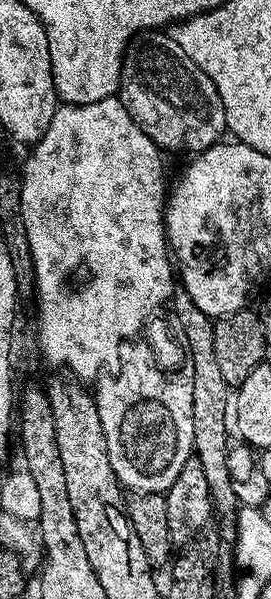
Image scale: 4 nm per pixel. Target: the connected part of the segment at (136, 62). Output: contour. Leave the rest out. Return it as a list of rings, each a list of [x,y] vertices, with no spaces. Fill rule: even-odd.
[[[163,29],[141,30],[124,49],[118,97],[128,115],[161,151],[180,150],[185,146],[191,152],[203,152],[225,137],[226,112],[218,88],[214,88],[214,80],[210,80],[210,76],[206,76],[206,72],[202,72],[202,68],[198,68]]]

